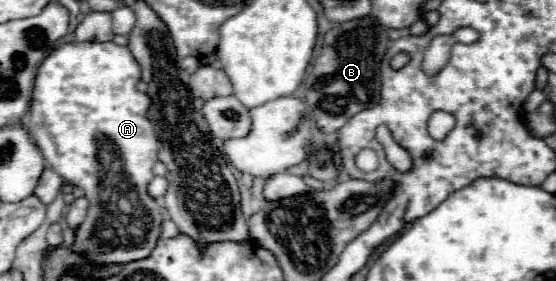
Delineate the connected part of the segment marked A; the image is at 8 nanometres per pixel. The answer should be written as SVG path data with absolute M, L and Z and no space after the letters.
M114 42L62 44L46 56L36 74L30 108L30 134L48 166L86 192L86 200L90 202L88 216L82 226L78 226L76 242L70 248L82 252L92 264L126 264L146 258L160 236L160 222L164 216L158 202L146 192L148 182L154 178L152 166L158 160L158 134L154 134L154 124L146 118L150 98L136 90L138 80L138 62L134 62L126 46Z

